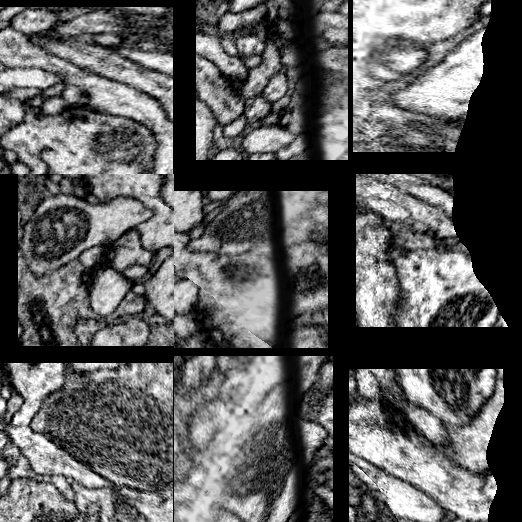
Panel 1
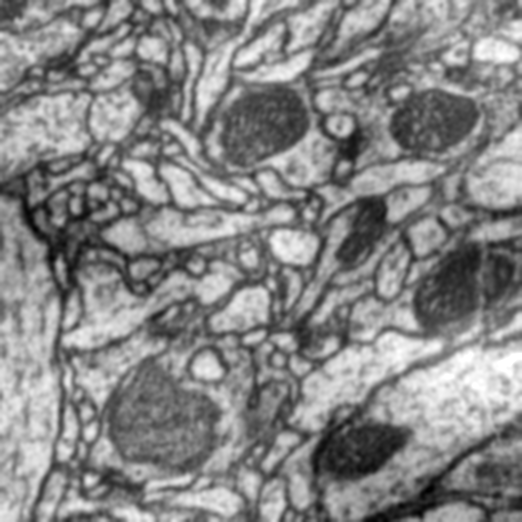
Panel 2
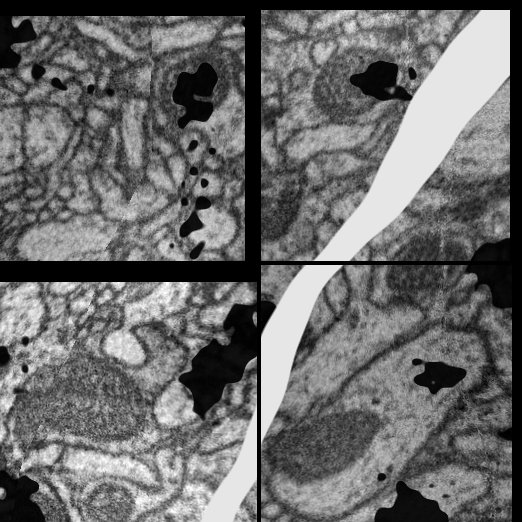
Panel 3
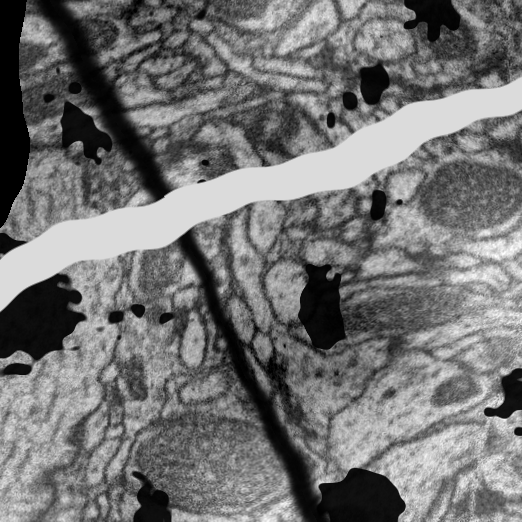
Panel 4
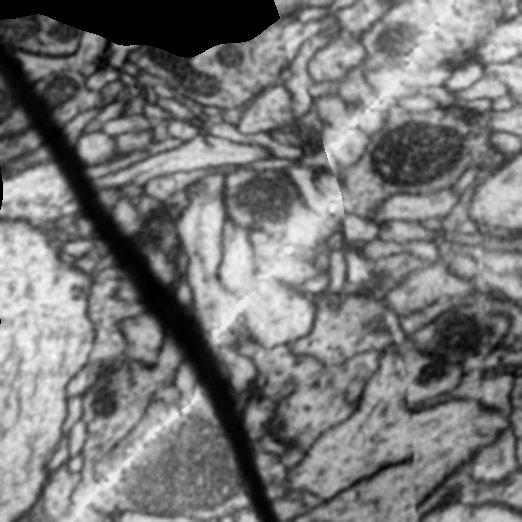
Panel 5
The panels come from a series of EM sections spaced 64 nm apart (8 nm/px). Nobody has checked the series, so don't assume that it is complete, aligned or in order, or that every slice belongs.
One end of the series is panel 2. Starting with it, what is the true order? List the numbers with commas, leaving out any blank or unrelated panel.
2, 3, 5, 4, 1

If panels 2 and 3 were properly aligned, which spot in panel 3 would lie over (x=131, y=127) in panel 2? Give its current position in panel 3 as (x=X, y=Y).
(x=65, y=139)

